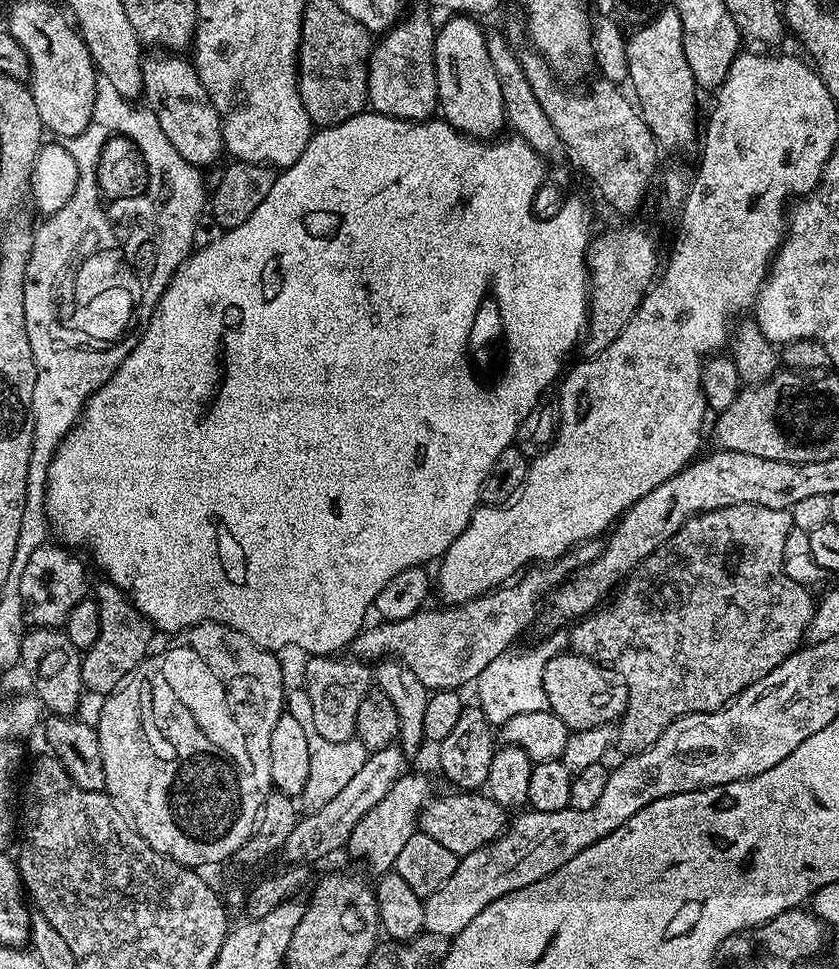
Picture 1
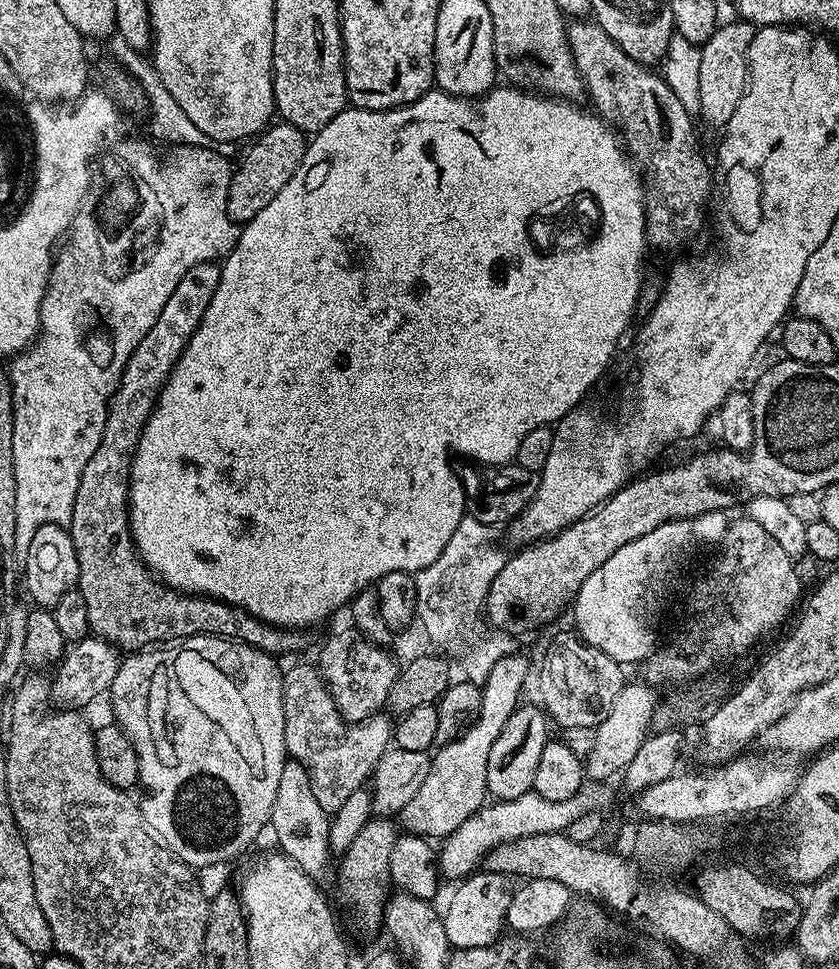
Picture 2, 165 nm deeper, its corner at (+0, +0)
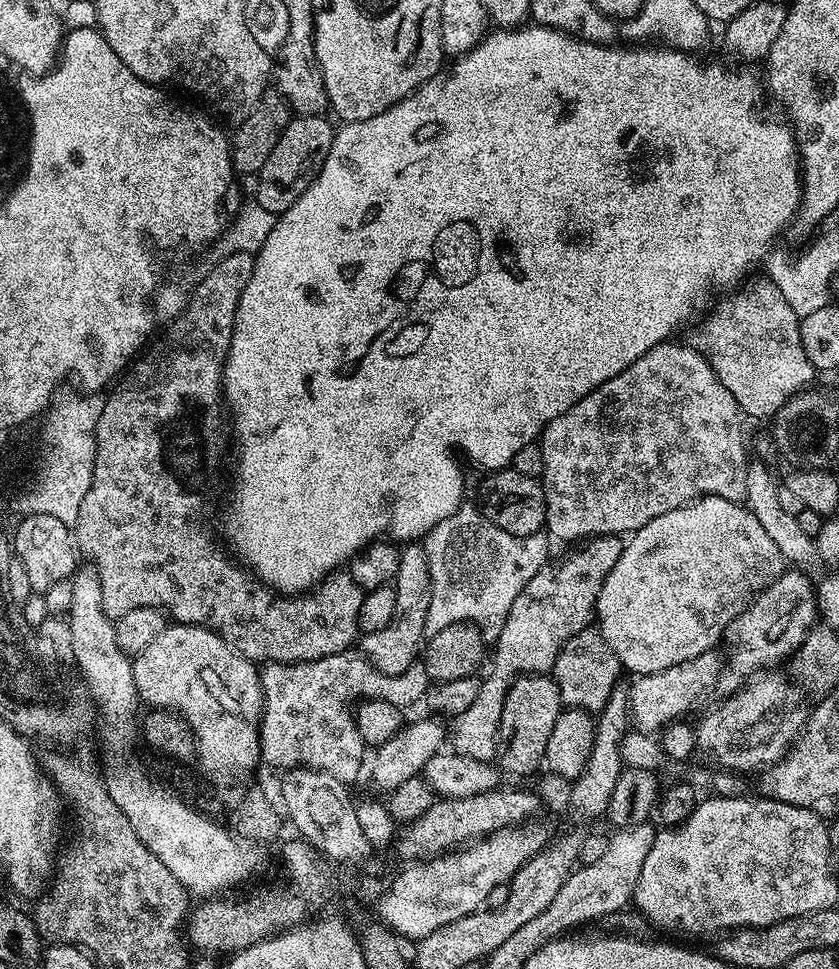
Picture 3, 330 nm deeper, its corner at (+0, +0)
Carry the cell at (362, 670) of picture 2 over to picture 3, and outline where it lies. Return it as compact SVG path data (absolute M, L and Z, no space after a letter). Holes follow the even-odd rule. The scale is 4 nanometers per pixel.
M408 542L403 545L398 574L394 581L396 609L390 626L381 632L369 632L358 640L359 651L377 670L387 676L397 676L413 667L426 640L426 610L430 610L430 570L428 550L423 543Z

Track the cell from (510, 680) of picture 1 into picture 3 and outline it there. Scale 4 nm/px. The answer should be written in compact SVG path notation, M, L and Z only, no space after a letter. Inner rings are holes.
M461 506L450 518L442 518L434 530L426 537L428 550L428 569L430 570L430 610L426 610L426 633L428 636L446 630L446 626L455 624L474 624L485 637L495 638L500 635L502 626L514 606L514 598L522 594L526 582L538 574L549 563L547 531L541 530L529 536L506 534L494 522L490 522L480 513L479 507Z

